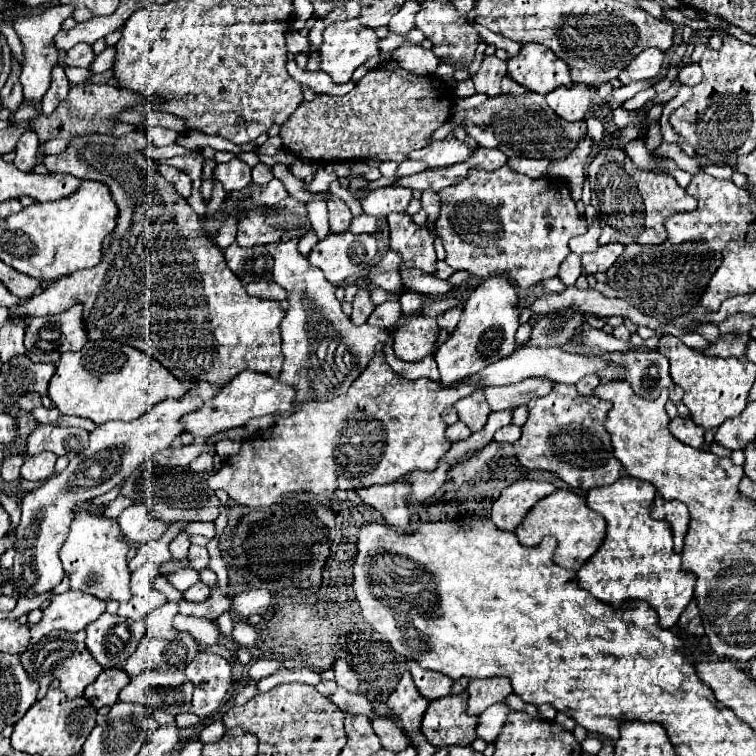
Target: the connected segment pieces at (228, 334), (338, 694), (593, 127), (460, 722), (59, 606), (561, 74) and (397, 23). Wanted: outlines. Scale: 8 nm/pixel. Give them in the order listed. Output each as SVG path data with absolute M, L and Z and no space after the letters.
M131 131L119 139L87 133L83 137L71 137L63 153L45 158L43 164L51 173L69 173L79 179L105 183L119 207L117 227L111 235L111 247L97 267L61 277L43 293L37 293L21 303L13 315L55 315L73 303L83 303L89 339L113 339L137 347L165 365L179 379L193 381L201 377L203 381L225 383L245 369L279 377L283 365L279 323L281 317L285 317L285 311L277 301L251 297L245 291L241 279L227 267L221 249L205 235L203 221L189 207L187 199L181 197L169 181L165 181L165 177L157 171L155 161L141 153L149 147L149 143L147 133L143 131Z
M339 687L339 689L331 695L331 701L333 701L341 711L345 711L345 713L349 713L349 715L353 715L353 717L357 717L357 715L365 715L365 717L369 717L369 719L375 717L375 711L373 711L371 701L369 701L365 695L361 695L361 693L349 693L349 691L345 691L343 687Z
M589 115L589 119L587 119L587 133L589 133L591 141L593 141L593 149L599 147L601 139L603 139L603 131L605 131L605 129L603 129L601 119L599 119L597 115Z
M467 691L431 701L421 721L421 733L435 747L471 745L477 737L479 717L465 715L465 709Z
M71 589L61 595L55 595L51 599L51 605L43 611L43 619L37 625L29 625L29 647L55 629L81 631L85 629L85 625L93 623L103 611L105 603L93 595L77 593Z
M525 43L519 55L509 57L507 75L539 95L547 95L561 85L573 85L567 65L549 47L537 43Z
M405 1L403 7L397 11L397 15L393 15L393 19L389 21L389 31L401 33L401 35L411 31L415 27L417 11L419 11L419 3L417 1Z

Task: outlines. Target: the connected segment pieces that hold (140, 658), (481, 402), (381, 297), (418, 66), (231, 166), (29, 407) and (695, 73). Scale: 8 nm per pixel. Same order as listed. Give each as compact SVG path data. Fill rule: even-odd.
M177 633L175 639L161 639L161 637L149 637L143 635L135 653L129 655L125 663L125 671L129 675L143 673L145 669L157 669L157 671L183 671L193 657L197 655L197 639L191 633Z
M477 389L477 391L473 391L471 395L459 399L459 401L455 403L455 409L457 409L459 419L461 419L471 431L479 431L479 429L485 425L489 413L491 413L489 403L485 401L483 389Z
M377 287L371 289L371 301L375 307L385 301L399 301L399 299L401 299L401 293L385 293L383 289L377 289Z
M401 45L393 59L397 59L397 63L409 71L409 73L415 73L415 75L425 75L425 77L431 77L435 75L435 69L439 65L437 57L433 55L433 51L429 49L423 49L421 45Z
M237 157L229 163L219 163L213 171L213 179L223 185L225 191L239 191L251 183L251 167Z
M31 393L31 395L23 395L23 397L19 397L19 407L23 409L23 411L27 411L27 413L31 413L33 409L37 409L37 407L41 407L41 399L37 397L37 393Z
M689 63L679 71L679 79L683 85L697 85L701 81L701 77L703 77L703 73L701 73L699 63Z

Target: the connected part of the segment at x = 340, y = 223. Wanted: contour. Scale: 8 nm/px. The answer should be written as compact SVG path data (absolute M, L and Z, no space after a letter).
M329 195L327 209L329 209L329 227L331 227L331 233L347 231L351 219L353 219L347 203L343 199L335 197L335 195Z

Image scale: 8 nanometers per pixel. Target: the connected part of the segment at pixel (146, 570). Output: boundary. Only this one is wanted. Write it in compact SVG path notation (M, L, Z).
M145 563L135 573L131 573L131 599L119 603L117 615L139 621L147 613L163 607L167 599L161 591L155 589L157 577L159 577L159 569L155 563Z

